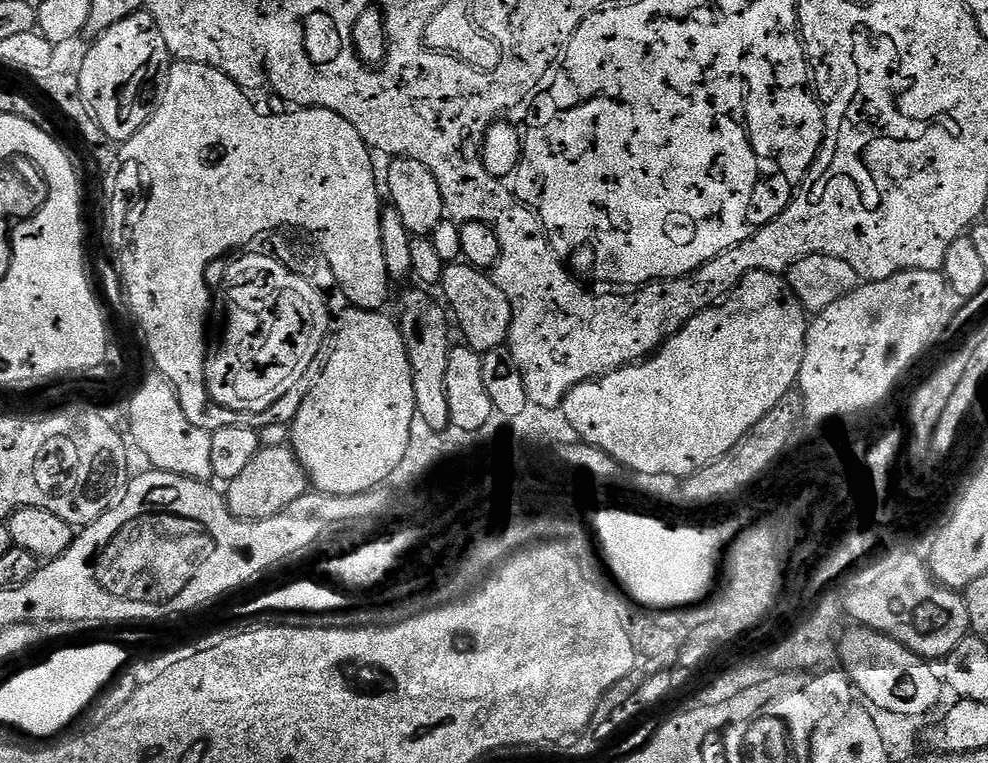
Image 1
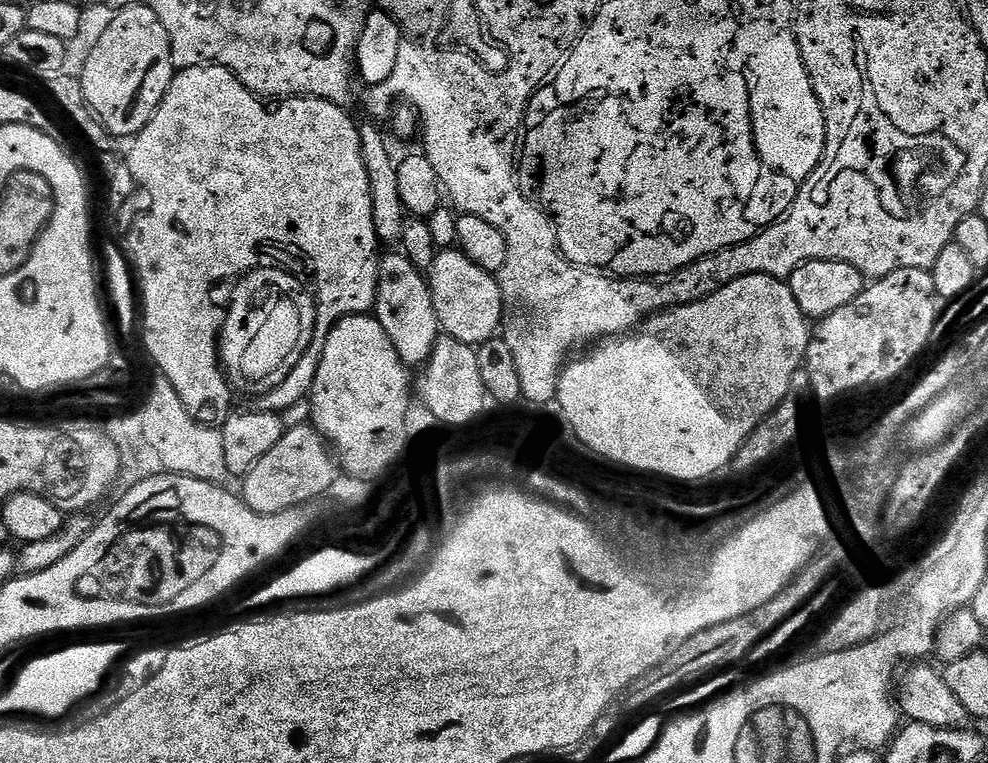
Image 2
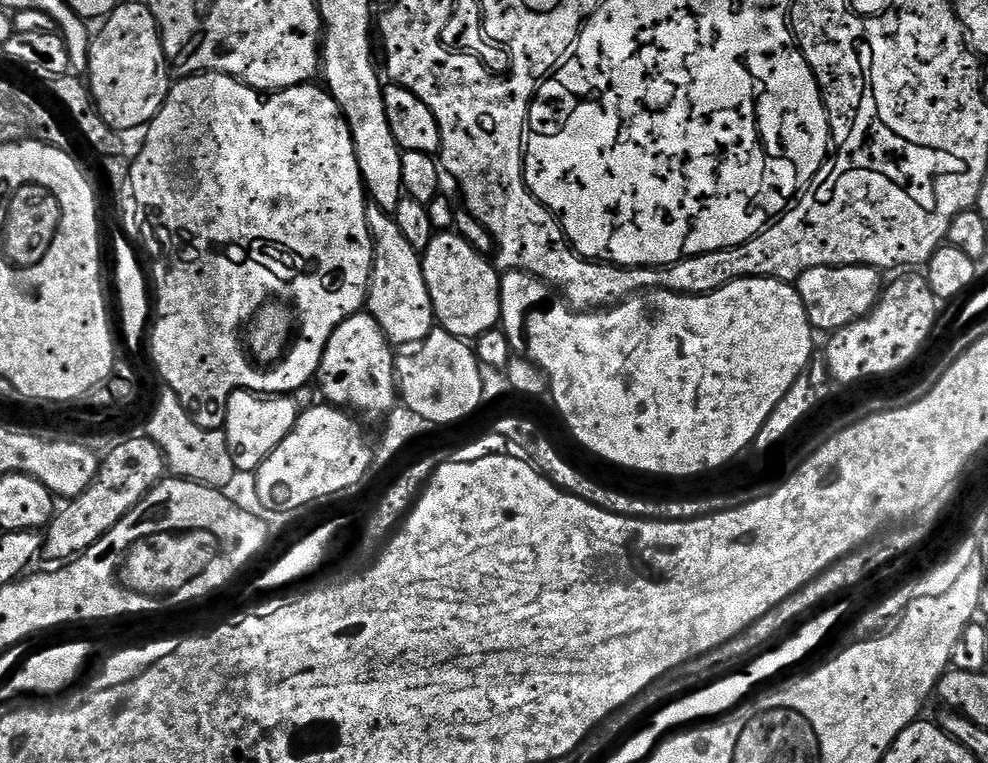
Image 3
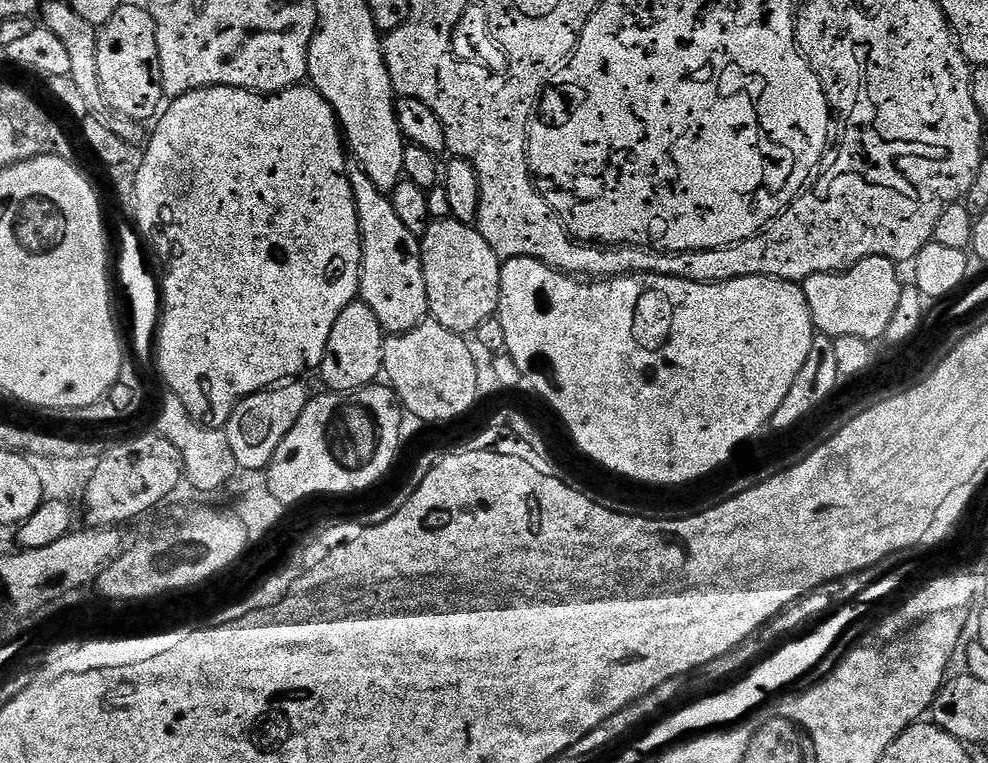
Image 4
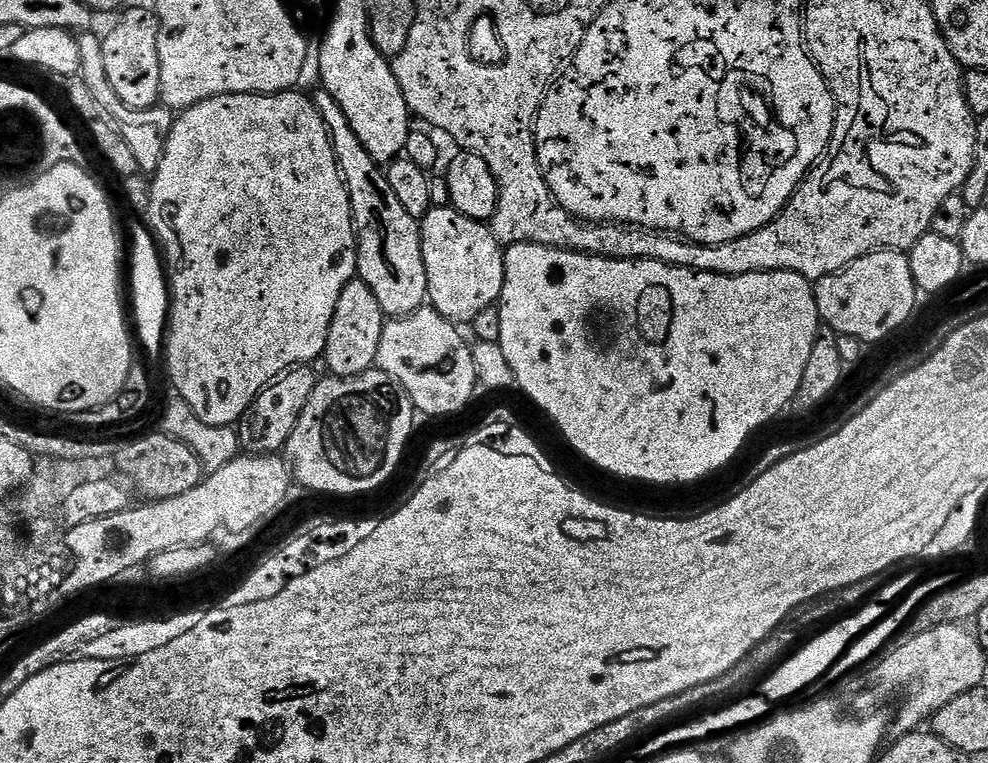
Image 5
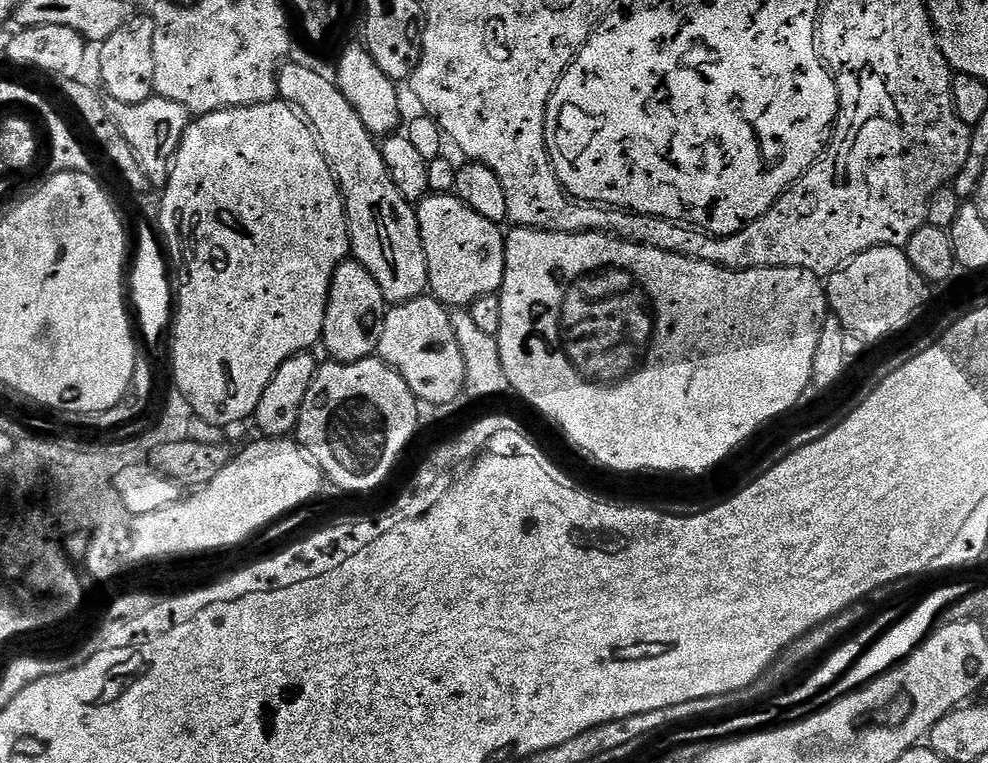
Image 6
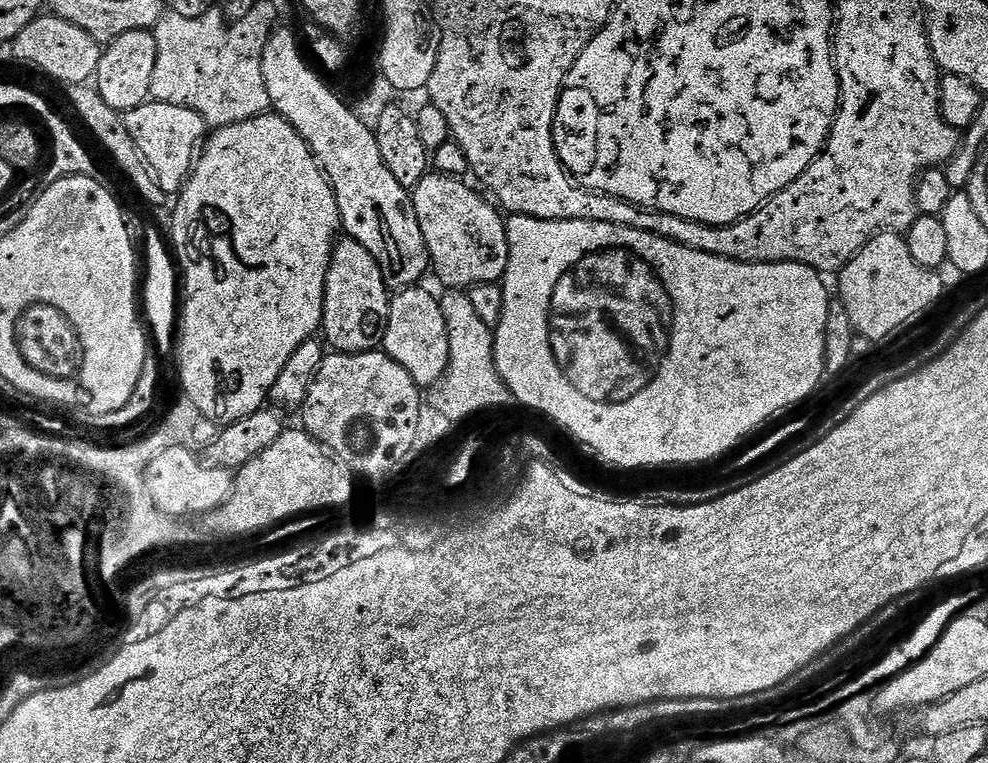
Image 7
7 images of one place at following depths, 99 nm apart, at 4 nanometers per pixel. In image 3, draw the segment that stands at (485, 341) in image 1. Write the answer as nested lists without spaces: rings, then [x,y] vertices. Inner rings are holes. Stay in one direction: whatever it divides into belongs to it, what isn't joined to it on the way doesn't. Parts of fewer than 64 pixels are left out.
[[[440,230],[437,231],[436,236],[430,242],[430,246],[426,246],[426,250],[422,253],[424,262],[424,277],[426,278],[426,290],[430,290],[430,302],[432,303],[432,313],[436,315],[436,324],[439,325],[443,331],[459,336],[461,340],[469,342],[475,341],[477,336],[486,334],[491,328],[497,327],[500,324],[500,278],[501,273],[498,271],[495,263],[487,255],[480,253],[466,240],[466,238],[459,235],[455,230]]]

